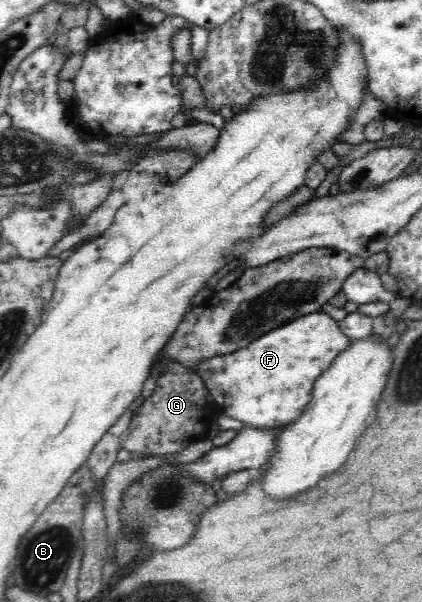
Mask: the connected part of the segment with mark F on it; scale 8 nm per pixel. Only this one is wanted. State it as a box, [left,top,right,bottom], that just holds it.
[196,312,349,428]

